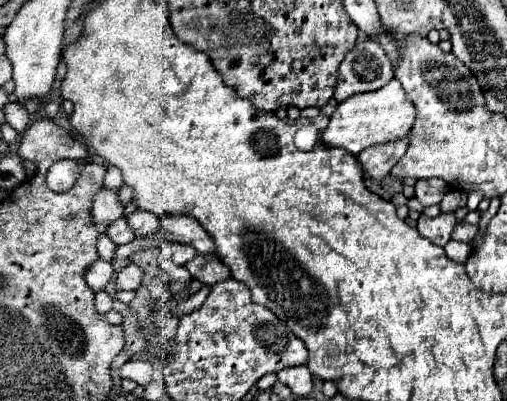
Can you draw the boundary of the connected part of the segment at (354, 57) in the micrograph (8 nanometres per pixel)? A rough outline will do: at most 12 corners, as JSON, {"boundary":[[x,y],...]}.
{"boundary":[[373,40],[357,42],[341,62],[335,100],[375,92],[393,78]]}

